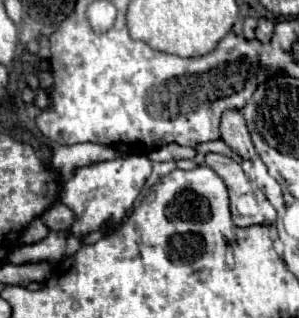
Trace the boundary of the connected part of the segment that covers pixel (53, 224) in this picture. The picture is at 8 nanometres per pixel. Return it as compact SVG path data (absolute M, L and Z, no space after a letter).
M57 202L49 210L45 210L41 220L49 230L65 230L73 224L73 212L65 204Z

